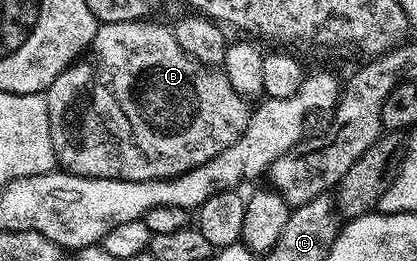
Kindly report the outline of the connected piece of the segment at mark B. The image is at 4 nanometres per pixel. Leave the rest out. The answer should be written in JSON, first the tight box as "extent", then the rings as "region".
{"extent":[45,19,252,181],"region":[[[134,19],[124,23],[100,23],[99,28],[95,30],[95,36],[85,57],[64,69],[47,88],[45,94],[49,109],[49,129],[55,150],[55,161],[67,174],[80,175],[90,179],[120,179],[121,181],[173,179],[176,175],[183,175],[194,167],[205,165],[207,161],[217,157],[225,149],[229,149],[229,145],[233,145],[233,141],[237,141],[237,137],[241,137],[241,133],[245,133],[245,125],[249,121],[252,108],[249,106],[248,100],[239,95],[237,89],[233,89],[233,85],[224,71],[219,67],[210,67],[189,57],[189,53],[185,53],[177,45],[170,26],[164,25],[162,27],[159,23],[151,22],[155,21]]]}

